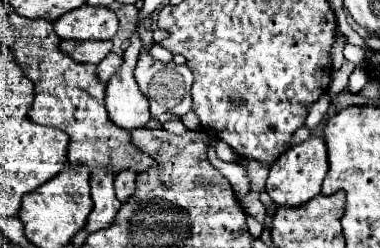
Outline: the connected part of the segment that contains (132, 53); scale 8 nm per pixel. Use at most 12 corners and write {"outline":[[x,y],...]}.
{"outline":[[130,37],[118,73],[106,83],[106,111],[126,131],[150,121],[134,79],[140,37]]}

